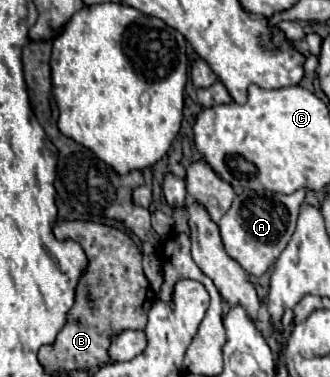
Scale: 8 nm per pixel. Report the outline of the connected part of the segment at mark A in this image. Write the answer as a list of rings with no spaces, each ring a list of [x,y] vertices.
[[[304,188],[288,196],[254,190],[244,190],[240,196],[236,196],[230,210],[218,222],[228,256],[234,258],[248,274],[262,276],[282,254],[284,246],[290,242],[296,230],[296,220],[304,196],[306,196]]]

